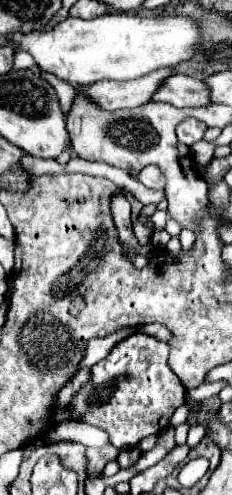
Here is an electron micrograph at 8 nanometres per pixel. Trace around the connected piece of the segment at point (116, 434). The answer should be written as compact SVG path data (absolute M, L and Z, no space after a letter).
M141 331L131 333L103 361L91 367L89 383L67 405L71 419L101 425L117 449L135 447L141 439L161 433L169 425L173 411L185 403L185 387L167 365L167 357L167 343Z

